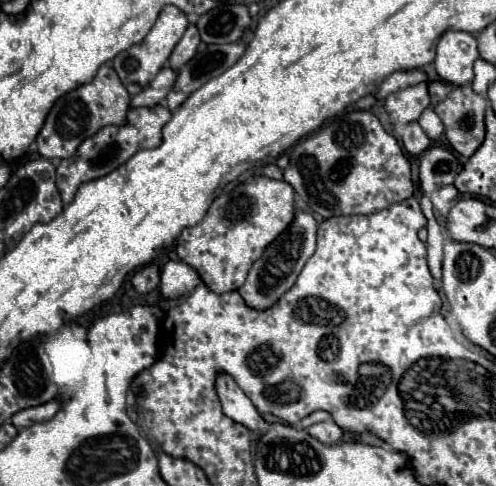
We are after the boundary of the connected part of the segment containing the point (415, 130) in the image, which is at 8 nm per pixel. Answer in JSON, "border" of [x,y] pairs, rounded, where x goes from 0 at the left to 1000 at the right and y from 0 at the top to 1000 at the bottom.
{"border":[[[841,249],[813,257],[813,261],[804,265],[800,282],[813,290],[813,302],[817,302],[829,319],[845,319],[845,315],[853,315],[853,311],[869,298],[865,282],[857,278],[857,270],[845,261]]]}

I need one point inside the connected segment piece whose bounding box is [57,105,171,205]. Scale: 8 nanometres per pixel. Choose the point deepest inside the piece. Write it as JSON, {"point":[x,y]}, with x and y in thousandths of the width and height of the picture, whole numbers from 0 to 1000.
{"point":[222,305]}

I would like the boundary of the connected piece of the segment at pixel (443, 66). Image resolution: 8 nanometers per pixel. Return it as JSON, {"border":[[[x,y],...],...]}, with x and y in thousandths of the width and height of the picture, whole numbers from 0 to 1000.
{"border":[[[901,64],[881,88],[877,146],[889,167],[917,179],[954,167],[954,126],[966,117],[962,84],[938,64]]]}

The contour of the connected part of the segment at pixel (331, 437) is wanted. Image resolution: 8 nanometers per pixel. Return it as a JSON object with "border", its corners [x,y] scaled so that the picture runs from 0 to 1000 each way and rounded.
{"border":[[[655,866],[655,870],[635,870],[619,883],[623,895],[631,895],[635,903],[643,903],[647,912],[659,912],[659,916],[671,916],[688,903],[692,895],[692,883],[675,870],[675,866]]]}

